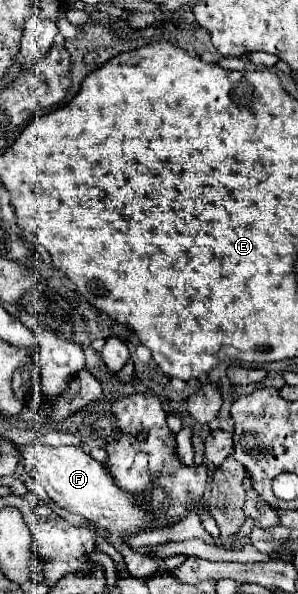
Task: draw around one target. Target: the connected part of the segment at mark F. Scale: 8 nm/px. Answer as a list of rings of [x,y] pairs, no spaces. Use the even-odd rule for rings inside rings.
[[[43,439],[17,445],[17,453],[25,473],[45,487],[47,497],[57,507],[69,513],[77,513],[85,521],[97,523],[99,527],[109,531],[109,541],[125,557],[127,571],[131,575],[147,577],[157,569],[157,561],[151,555],[135,553],[123,543],[123,537],[127,533],[135,533],[137,529],[149,529],[151,513],[147,513],[147,507],[143,507],[143,503],[137,503],[135,507],[135,501],[127,499],[127,495],[115,485],[107,467],[101,461],[91,459],[91,455],[83,447],[47,447]]]

